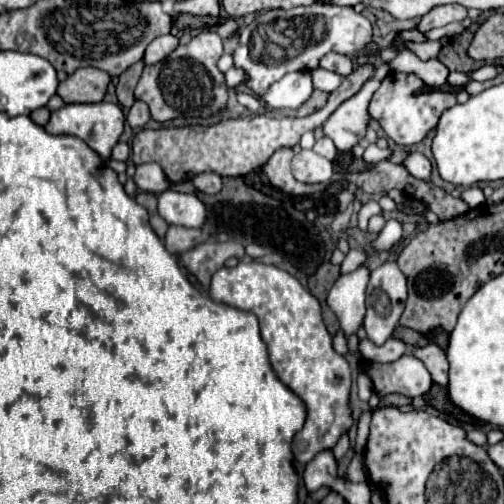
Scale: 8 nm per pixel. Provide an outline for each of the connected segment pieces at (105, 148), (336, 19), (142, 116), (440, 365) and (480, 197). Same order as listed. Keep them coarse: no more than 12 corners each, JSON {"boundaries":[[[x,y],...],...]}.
{"boundaries":[[[115,103],[63,105],[51,135],[75,135],[103,159],[119,141],[125,115]],[[353,7],[263,11],[235,65],[265,89],[355,55],[373,37]],[[143,101],[129,109],[127,123],[133,129],[143,127],[151,115]],[[435,343],[413,349],[437,385],[447,385],[449,363]],[[469,187],[461,193],[471,209],[485,203],[485,195],[479,187]]]}

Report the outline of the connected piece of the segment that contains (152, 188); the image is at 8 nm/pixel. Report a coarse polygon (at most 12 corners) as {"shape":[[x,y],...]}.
{"shape":[[143,163],[135,171],[141,191],[163,193],[169,181],[157,163]]}

